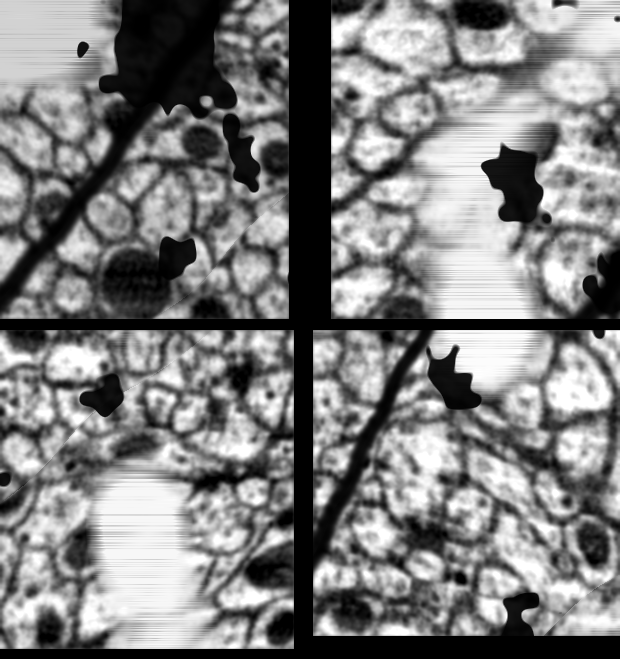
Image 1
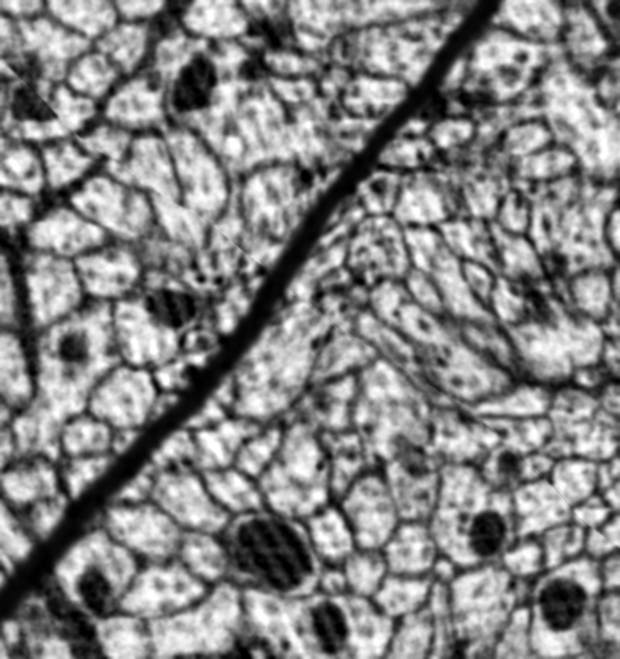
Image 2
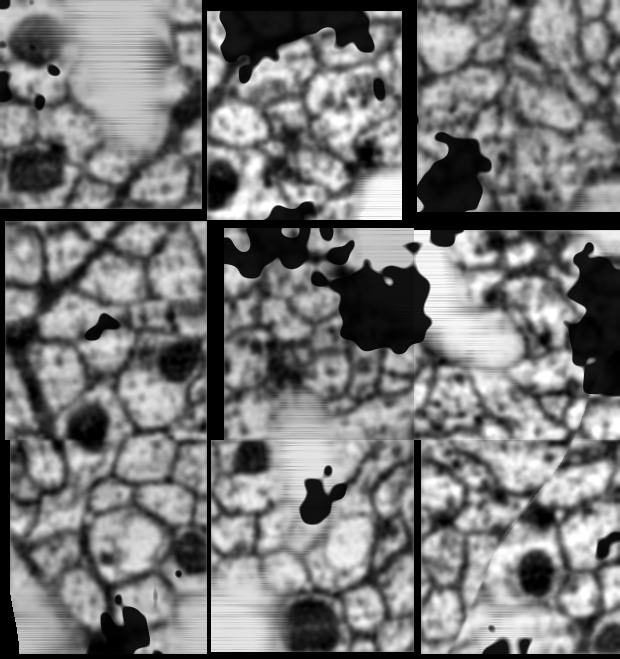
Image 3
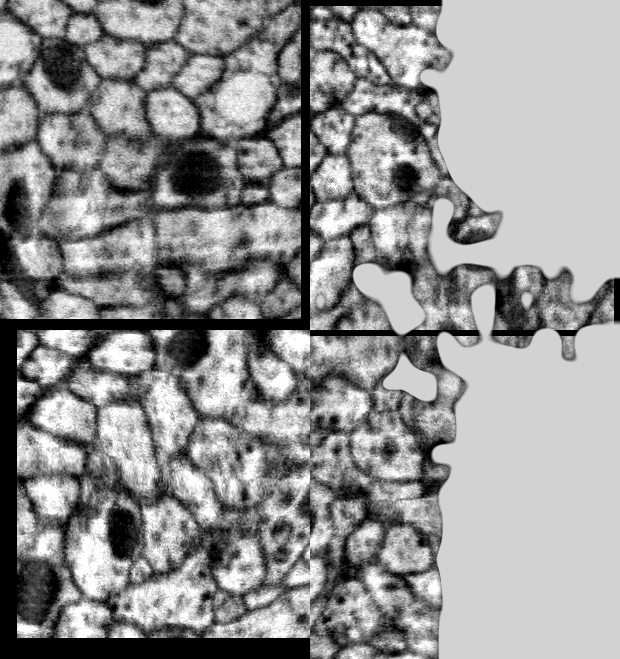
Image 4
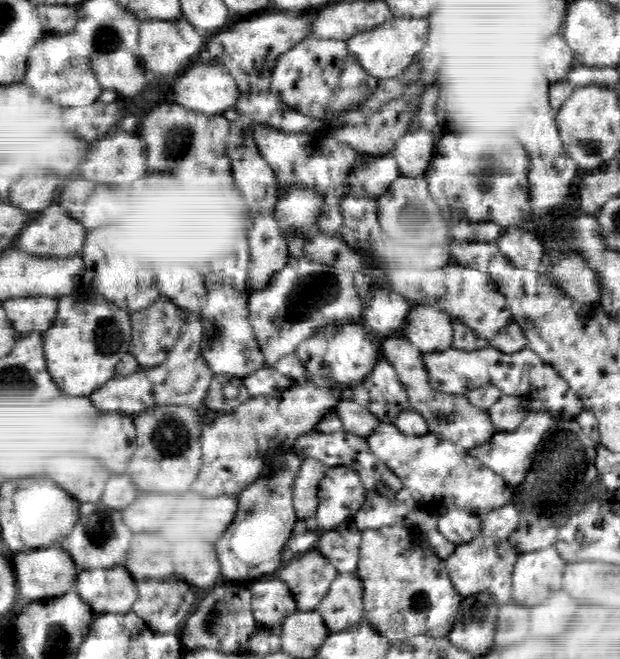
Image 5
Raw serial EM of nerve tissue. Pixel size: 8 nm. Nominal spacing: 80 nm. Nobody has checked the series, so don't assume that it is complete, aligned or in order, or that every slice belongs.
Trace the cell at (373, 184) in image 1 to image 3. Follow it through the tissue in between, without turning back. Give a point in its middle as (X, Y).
(143, 236)

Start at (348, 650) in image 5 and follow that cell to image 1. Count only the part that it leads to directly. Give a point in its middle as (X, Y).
(278, 302)

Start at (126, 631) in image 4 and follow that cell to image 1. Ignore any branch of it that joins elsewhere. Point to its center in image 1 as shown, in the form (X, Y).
(62, 106)

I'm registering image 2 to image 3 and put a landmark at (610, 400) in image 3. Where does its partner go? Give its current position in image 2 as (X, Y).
(530, 330)

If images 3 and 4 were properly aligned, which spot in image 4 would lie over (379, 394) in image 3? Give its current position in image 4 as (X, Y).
(292, 587)

